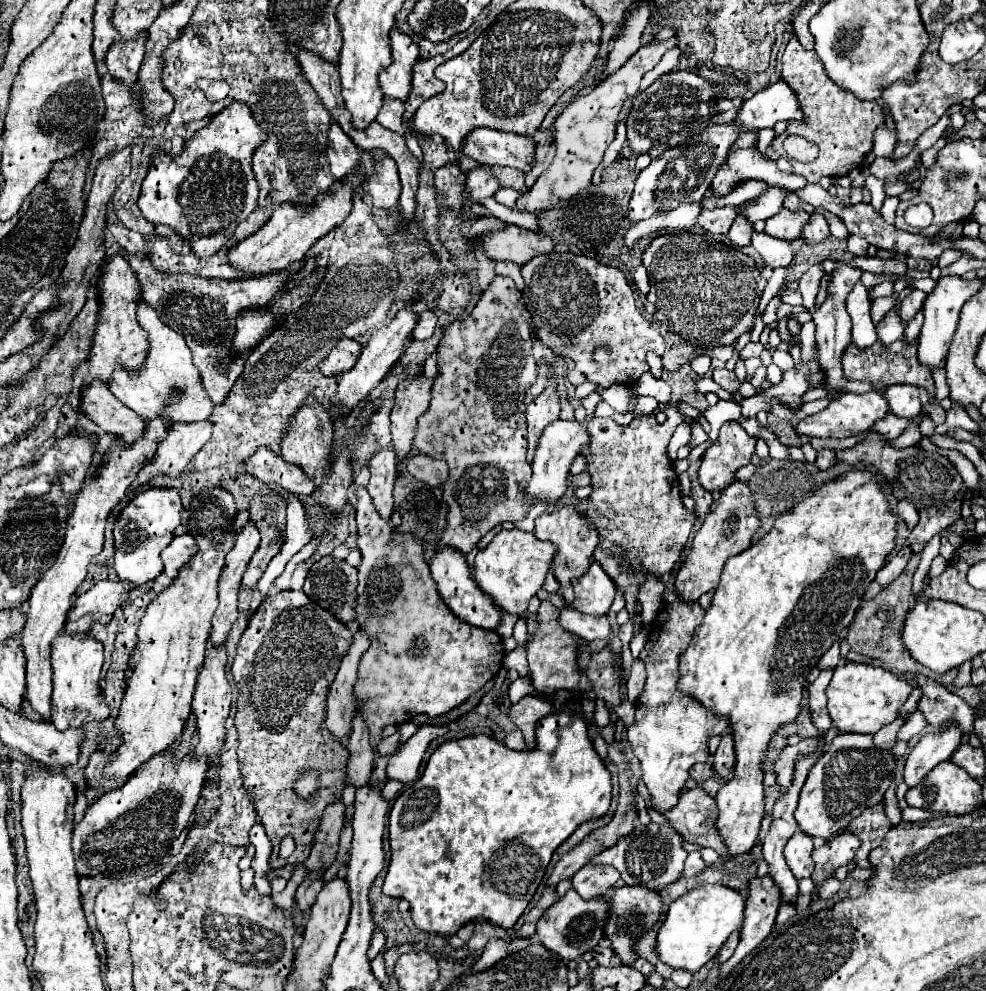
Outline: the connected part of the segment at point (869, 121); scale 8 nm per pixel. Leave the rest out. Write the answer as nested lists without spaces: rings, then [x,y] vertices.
[[[792,37],[786,45],[786,51],[782,55],[782,81],[792,87],[796,93],[800,105],[802,105],[802,121],[788,123],[786,131],[778,137],[774,137],[772,147],[786,157],[782,149],[782,141],[788,135],[800,135],[808,141],[816,143],[820,147],[820,155],[814,159],[814,163],[798,163],[790,159],[792,169],[796,175],[802,175],[808,183],[818,183],[822,175],[848,175],[852,169],[860,167],[864,157],[872,151],[874,145],[874,131],[886,123],[882,109],[876,105],[876,101],[860,101],[852,93],[842,91],[836,87],[822,71],[822,65],[816,57],[816,51],[808,51],[800,45],[796,37]]]

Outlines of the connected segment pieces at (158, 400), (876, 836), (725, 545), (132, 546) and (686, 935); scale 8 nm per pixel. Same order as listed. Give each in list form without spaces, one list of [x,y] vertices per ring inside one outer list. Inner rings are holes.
[[[136,299],[136,319],[138,319],[140,327],[148,333],[148,355],[146,355],[140,371],[124,371],[124,367],[114,367],[112,379],[108,379],[110,391],[126,407],[130,407],[134,413],[138,413],[144,419],[152,419],[160,413],[166,413],[168,419],[174,423],[176,421],[190,423],[190,421],[208,419],[214,405],[204,391],[202,377],[192,363],[192,355],[190,355],[190,349],[188,349],[184,337],[180,333],[172,331],[168,325],[164,325],[160,321],[160,317],[156,315],[156,311],[144,299]],[[172,389],[180,389],[182,397],[176,403],[168,405],[168,393]]]
[[[878,803],[874,807],[866,807],[856,819],[852,819],[852,823],[846,827],[846,831],[854,833],[862,843],[854,855],[854,863],[860,869],[872,869],[870,861],[868,861],[868,853],[872,849],[876,849],[884,835],[890,831],[892,823],[884,813],[884,805]]]
[[[734,481],[724,491],[720,491],[720,497],[712,503],[704,519],[704,525],[700,527],[700,531],[692,541],[692,551],[688,553],[686,561],[682,563],[676,575],[676,591],[680,591],[680,599],[698,601],[700,595],[716,589],[722,575],[722,567],[728,561],[728,557],[748,549],[752,545],[752,537],[758,527],[760,519],[756,515],[756,505],[748,483]]]
[[[150,487],[136,495],[118,515],[114,523],[116,573],[132,587],[142,587],[162,573],[162,549],[172,541],[174,529],[180,525],[180,495],[172,487]]]
[[[700,885],[686,895],[678,897],[670,907],[662,929],[658,931],[656,951],[664,963],[674,969],[686,969],[696,973],[702,965],[706,965],[728,939],[730,933],[740,931],[744,923],[744,907],[746,899],[732,887],[716,885]]]

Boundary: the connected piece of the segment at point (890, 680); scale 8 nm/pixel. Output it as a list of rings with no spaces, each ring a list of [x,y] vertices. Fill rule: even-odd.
[[[844,663],[834,669],[834,677],[826,689],[828,711],[832,723],[842,733],[870,733],[874,735],[880,727],[892,723],[898,717],[900,707],[912,693],[912,685],[894,673],[866,663]]]

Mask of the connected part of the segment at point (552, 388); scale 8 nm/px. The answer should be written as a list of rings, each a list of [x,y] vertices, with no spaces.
[[[548,375],[548,387],[526,407],[526,423],[528,423],[528,461],[536,451],[536,443],[548,423],[560,417],[560,395],[556,391],[556,383],[552,383],[552,375]]]

